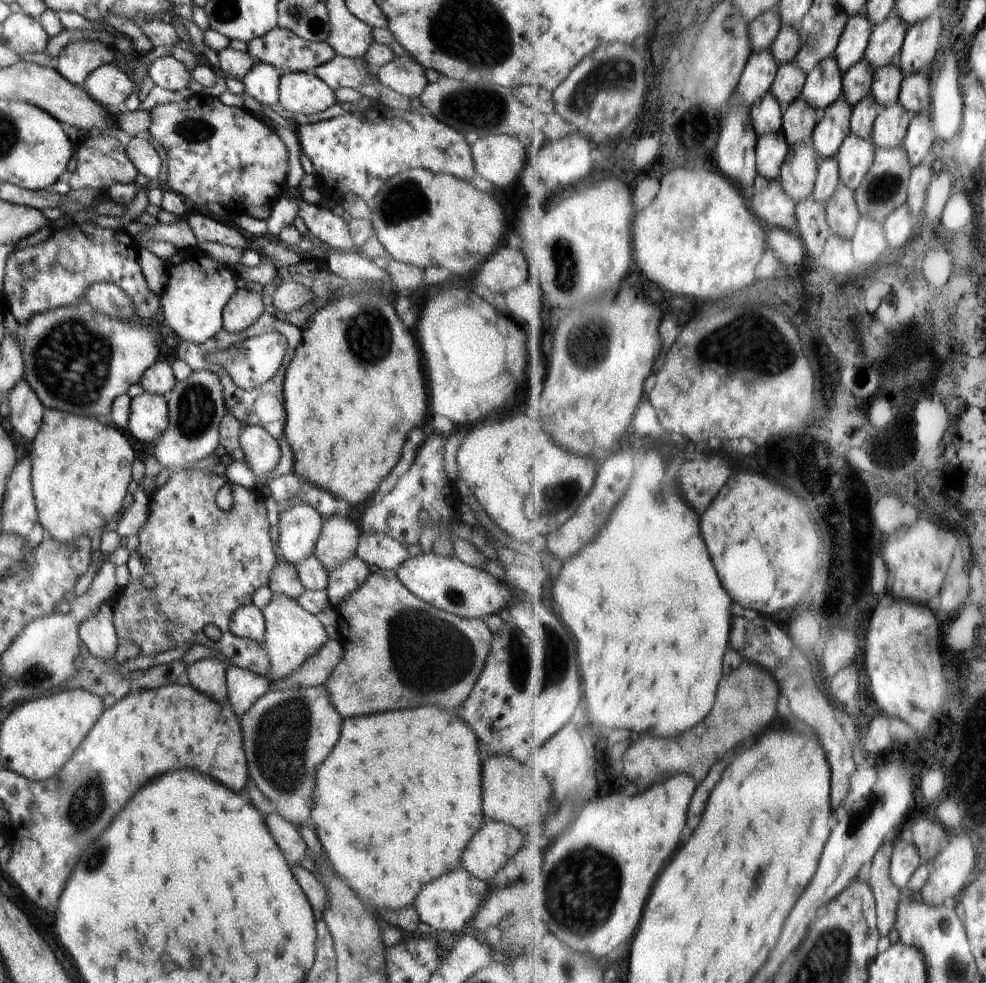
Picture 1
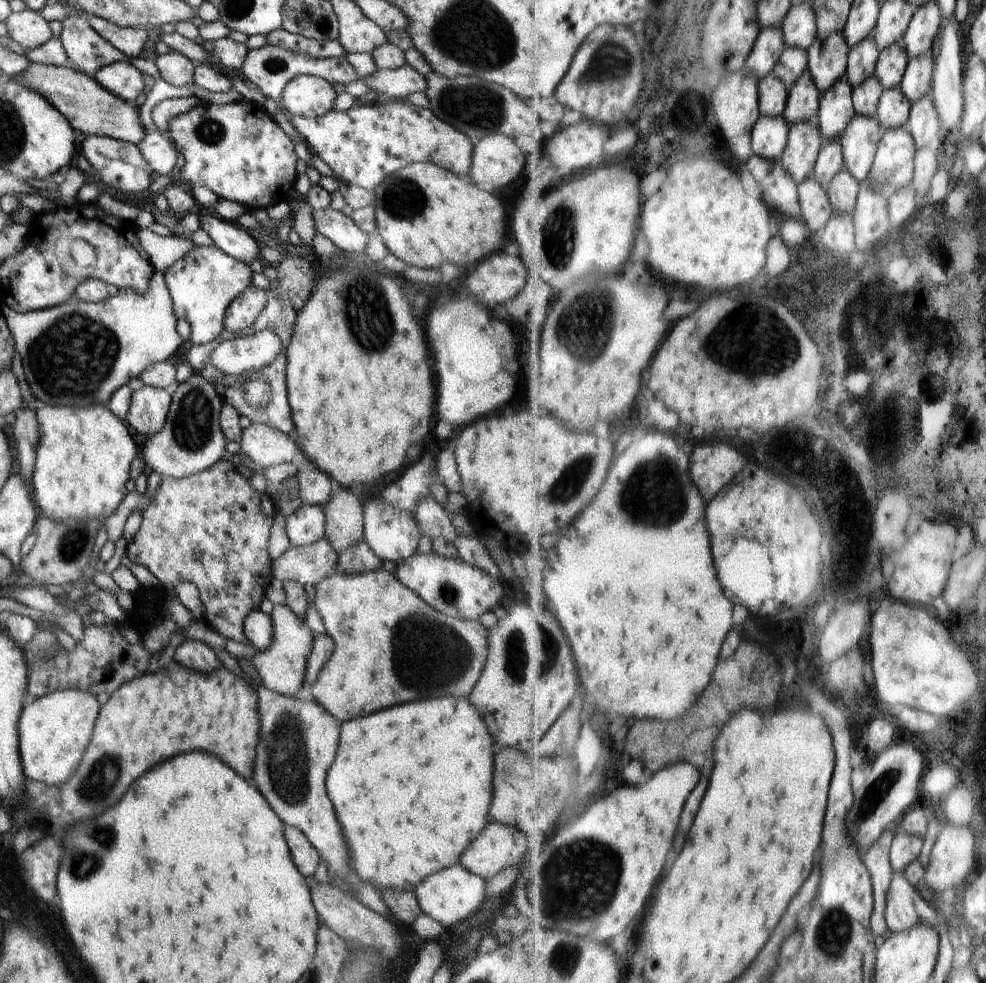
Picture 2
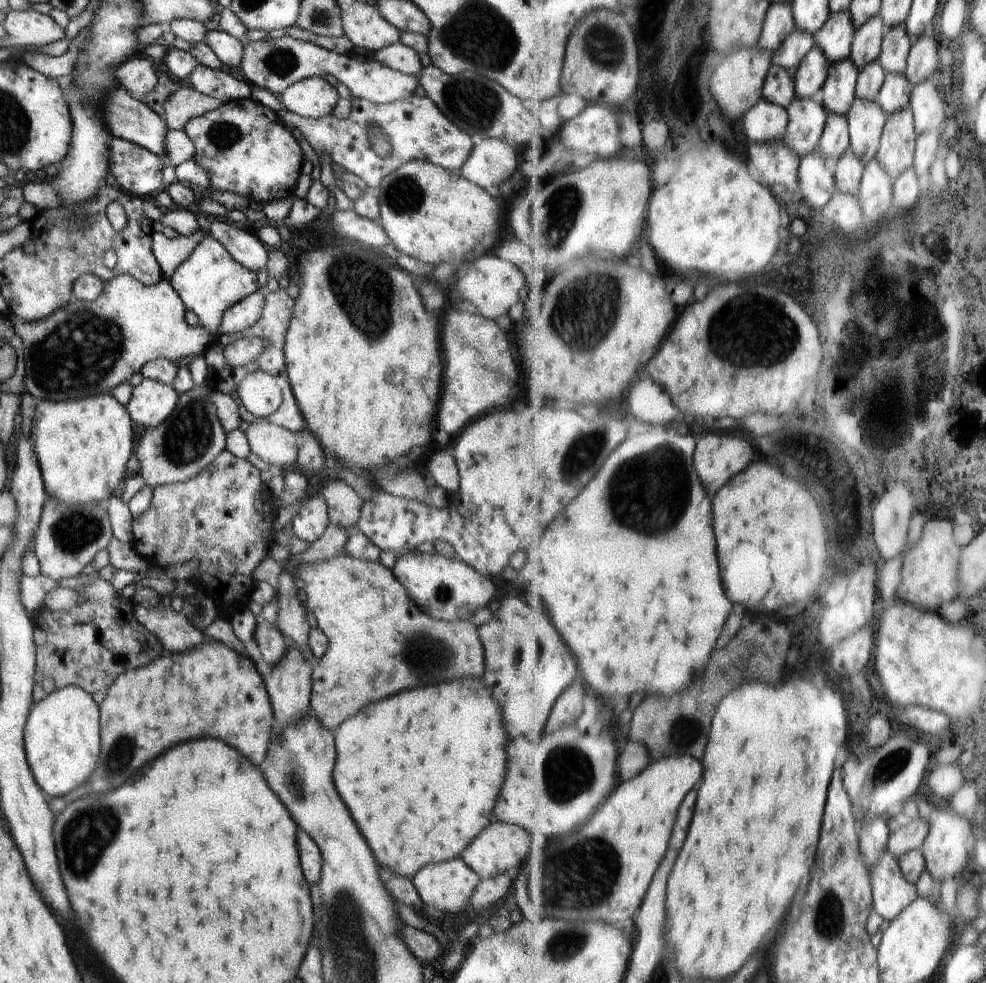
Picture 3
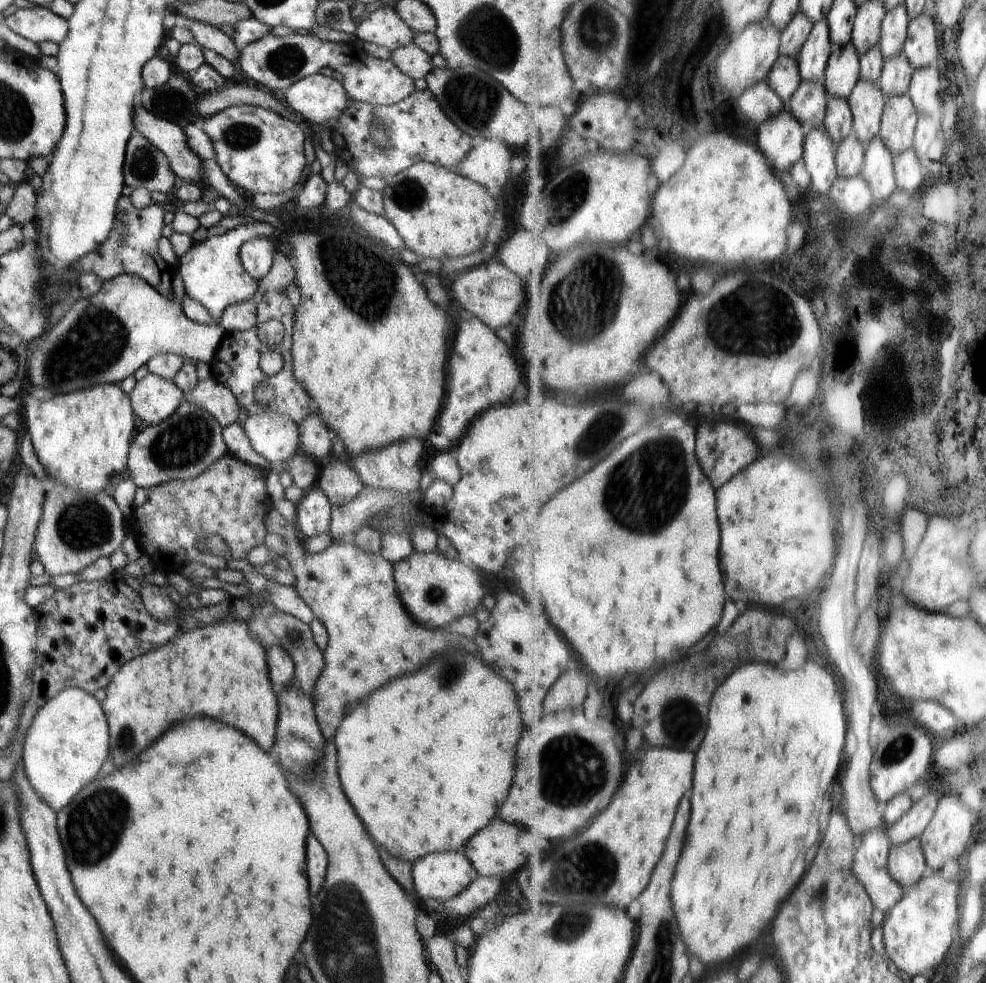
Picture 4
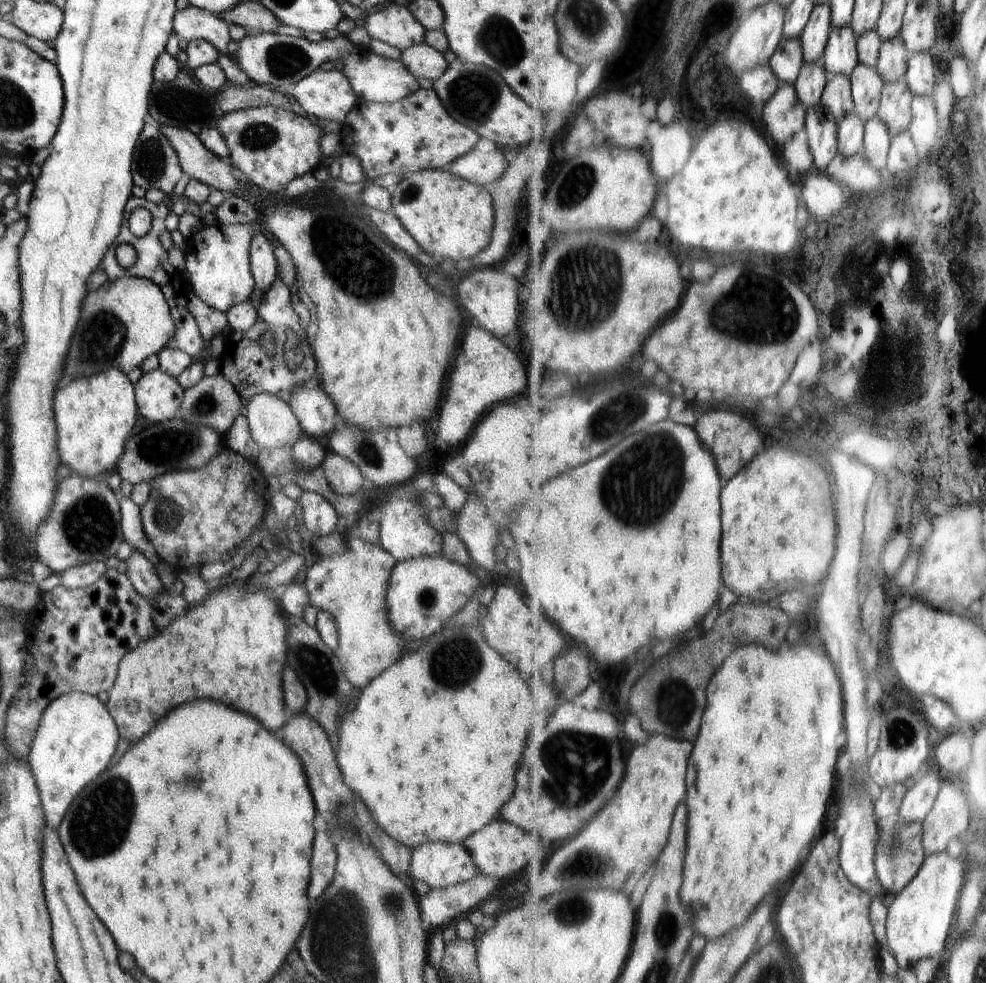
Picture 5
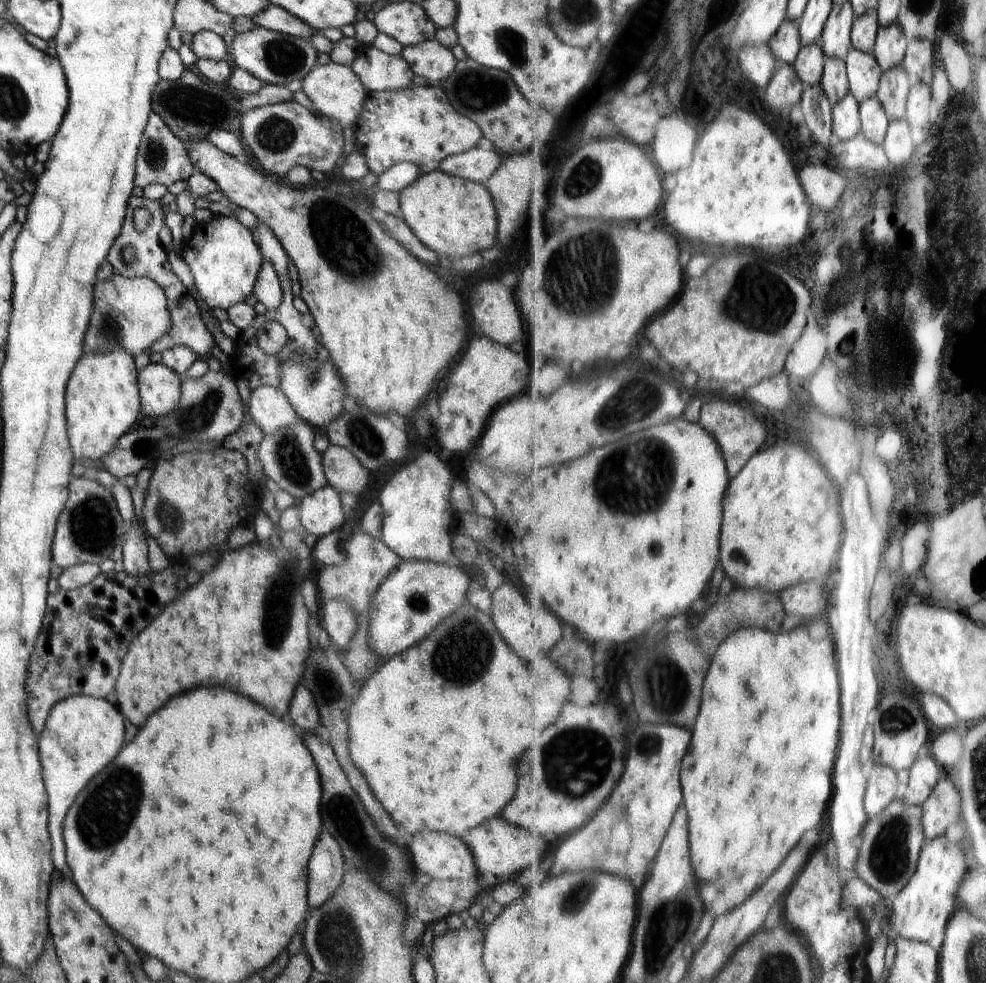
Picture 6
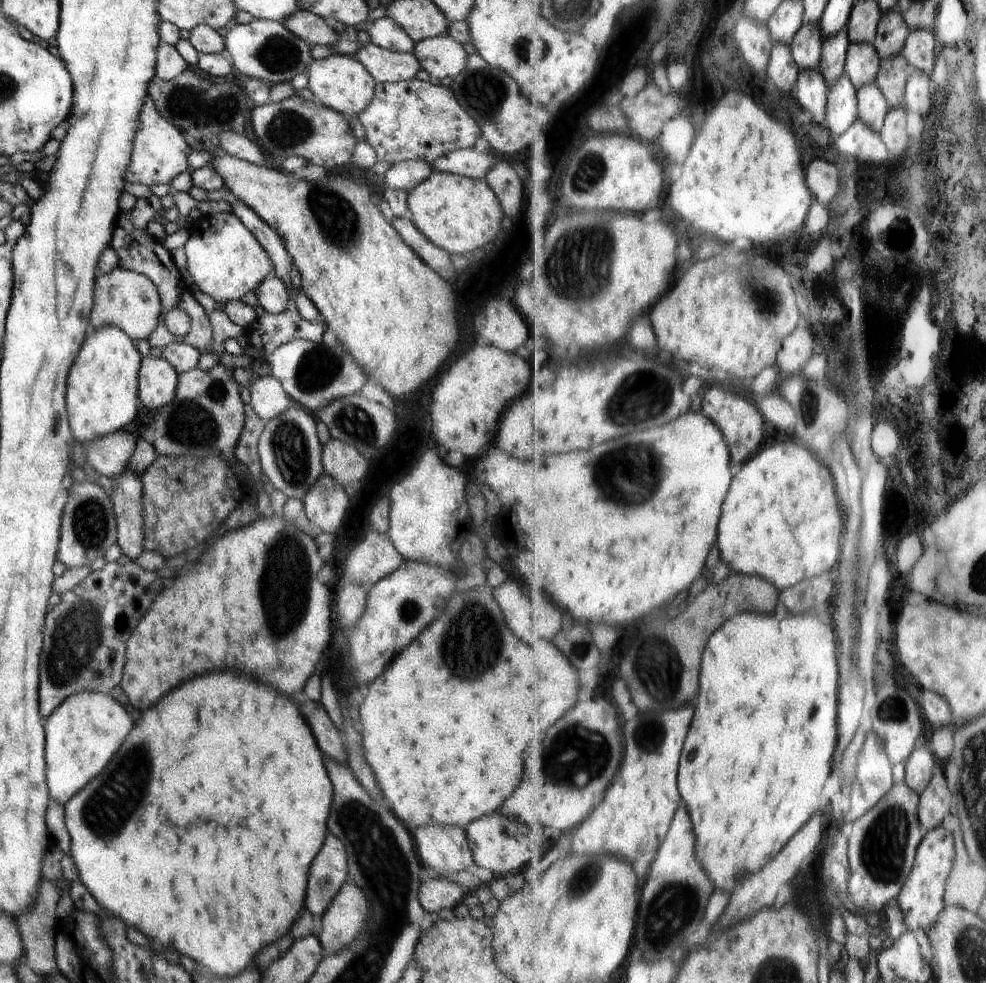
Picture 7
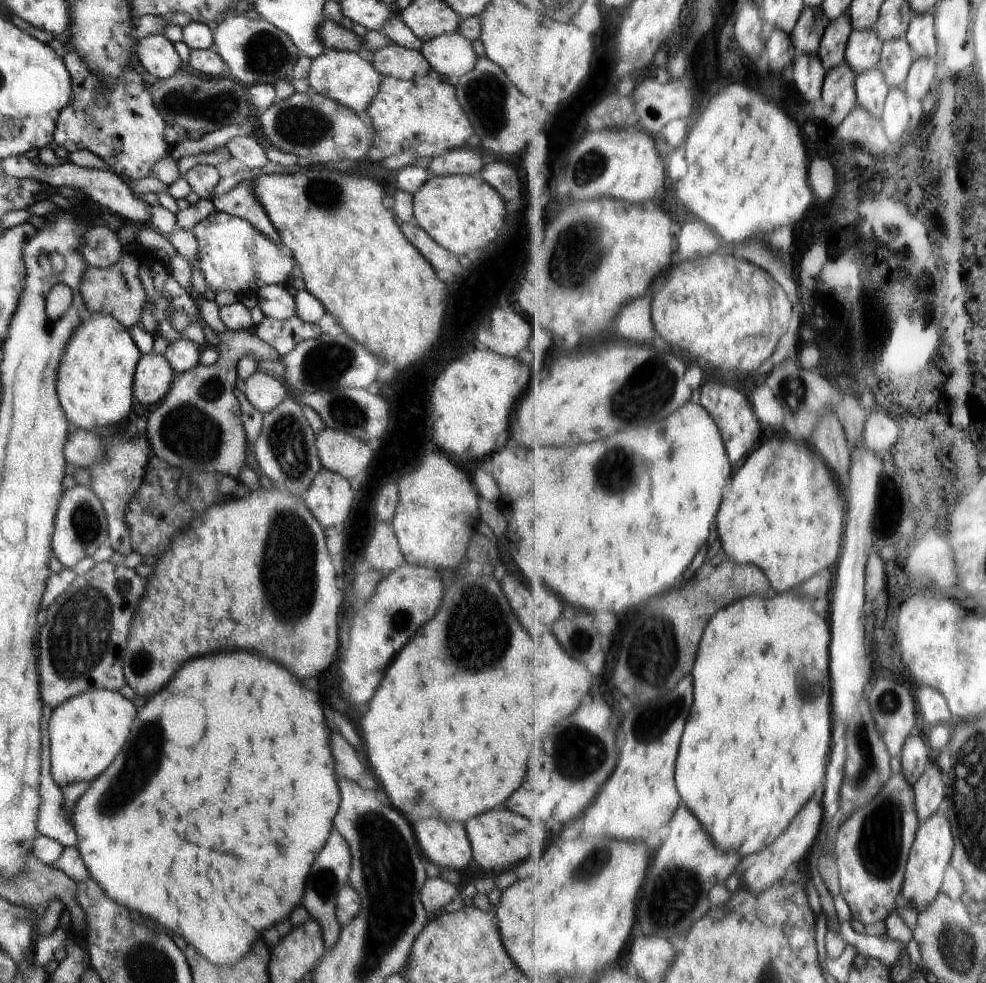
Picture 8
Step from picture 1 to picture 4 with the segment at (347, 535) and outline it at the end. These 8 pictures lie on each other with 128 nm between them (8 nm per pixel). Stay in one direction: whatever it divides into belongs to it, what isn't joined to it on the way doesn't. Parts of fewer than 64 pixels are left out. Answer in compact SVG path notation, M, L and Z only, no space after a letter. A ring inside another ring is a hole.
M333 458L328 461L319 473L317 487L324 492L332 507L346 506L360 494L364 484L349 461L340 462Z

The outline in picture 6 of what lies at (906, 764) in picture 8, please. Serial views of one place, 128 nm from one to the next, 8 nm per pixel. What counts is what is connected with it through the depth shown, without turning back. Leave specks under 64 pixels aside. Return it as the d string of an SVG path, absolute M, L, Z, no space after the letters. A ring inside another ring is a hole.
M928 752L926 758L922 754L920 760L914 764L914 768L909 772L910 780L902 792L903 797L910 806L923 808L930 800L930 796L934 794L936 786L940 784L940 766L932 758L932 754Z

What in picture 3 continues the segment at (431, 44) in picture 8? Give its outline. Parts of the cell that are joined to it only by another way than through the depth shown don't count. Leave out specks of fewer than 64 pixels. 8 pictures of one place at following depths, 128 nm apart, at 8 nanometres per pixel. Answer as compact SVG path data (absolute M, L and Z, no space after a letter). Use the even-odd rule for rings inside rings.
M400 42L375 51L373 59L392 70L417 78L423 69L419 53Z

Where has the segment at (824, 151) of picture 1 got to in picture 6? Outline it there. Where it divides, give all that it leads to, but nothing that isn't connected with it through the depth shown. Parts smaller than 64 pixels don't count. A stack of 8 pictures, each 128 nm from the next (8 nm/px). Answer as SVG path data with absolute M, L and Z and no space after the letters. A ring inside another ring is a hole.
M835 2L834 12L826 24L822 44L827 56L847 60L850 48L854 46L852 42L854 24L856 24L856 15L853 2L846 4Z

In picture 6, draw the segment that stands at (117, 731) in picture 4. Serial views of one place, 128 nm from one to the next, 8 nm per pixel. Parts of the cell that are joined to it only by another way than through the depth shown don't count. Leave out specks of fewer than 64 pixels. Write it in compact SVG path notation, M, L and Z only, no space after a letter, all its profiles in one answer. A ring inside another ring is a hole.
M258 541L251 542L244 547L240 547L232 552L226 552L222 554L222 550L218 553L218 562L216 566L202 576L202 580L188 588L186 592L182 592L174 602L166 604L166 608L132 640L128 647L128 652L124 655L121 664L120 674L116 680L115 690L117 696L116 708L120 710L120 714L124 718L130 720L134 726L142 726L144 720L148 718L148 714L156 712L158 708L162 708L166 704L166 700L174 694L180 694L184 690L192 690L196 686L226 686L226 688L232 688L234 692L240 692L260 704L264 704L266 708L272 708L272 712L276 712L278 716L288 716L290 714L290 702L292 696L294 696L294 690L296 686L302 681L302 674L304 674L304 664L308 660L308 654L310 654L310 630L308 630L308 624L310 624L310 616L312 612L308 608L304 608L304 598L302 596L302 582L304 582L304 575L300 572L298 566L294 566L294 563L289 559L280 559L278 552L269 542L259 543Z

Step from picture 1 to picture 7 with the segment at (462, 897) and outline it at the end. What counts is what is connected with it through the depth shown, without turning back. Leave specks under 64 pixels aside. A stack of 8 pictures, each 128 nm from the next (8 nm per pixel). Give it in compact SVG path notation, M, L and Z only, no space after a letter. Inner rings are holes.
M424 826L411 830L416 854L422 868L438 872L442 877L450 874L460 874L467 870L473 863L473 856L466 838L466 831L458 826Z

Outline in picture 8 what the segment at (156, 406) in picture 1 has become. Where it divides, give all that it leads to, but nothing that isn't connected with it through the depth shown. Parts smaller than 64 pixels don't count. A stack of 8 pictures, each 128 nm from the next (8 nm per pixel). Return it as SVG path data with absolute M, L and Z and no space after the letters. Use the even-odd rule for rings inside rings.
M142 353L134 372L134 396L142 404L158 404L170 392L175 375L164 355Z

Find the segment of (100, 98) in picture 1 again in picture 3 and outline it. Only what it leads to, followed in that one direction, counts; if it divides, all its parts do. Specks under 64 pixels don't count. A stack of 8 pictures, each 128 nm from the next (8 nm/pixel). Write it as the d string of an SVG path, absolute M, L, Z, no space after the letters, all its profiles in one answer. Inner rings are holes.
M130 58L122 62L118 68L114 68L114 78L124 90L138 94L148 94L156 86L155 64L146 58Z

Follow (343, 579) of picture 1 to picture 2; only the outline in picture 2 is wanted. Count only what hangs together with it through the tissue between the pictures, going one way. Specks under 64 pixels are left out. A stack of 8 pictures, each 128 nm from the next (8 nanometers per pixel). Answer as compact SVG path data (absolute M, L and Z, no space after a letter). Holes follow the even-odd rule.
M363 540L340 552L337 560L337 571L344 574L364 574L382 567L382 560L370 550Z

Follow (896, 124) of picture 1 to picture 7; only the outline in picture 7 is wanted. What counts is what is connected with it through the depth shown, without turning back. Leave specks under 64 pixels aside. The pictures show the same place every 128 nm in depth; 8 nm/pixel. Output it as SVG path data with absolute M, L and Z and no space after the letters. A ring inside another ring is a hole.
M899 8L883 13L878 36L874 42L882 60L900 56L905 51L910 33L911 28Z

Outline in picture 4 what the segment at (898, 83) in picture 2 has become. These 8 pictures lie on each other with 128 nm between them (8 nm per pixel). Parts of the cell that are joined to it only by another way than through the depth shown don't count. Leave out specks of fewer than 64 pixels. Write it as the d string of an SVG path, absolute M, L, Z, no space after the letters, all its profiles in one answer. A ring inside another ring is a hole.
M902 4L887 12L883 24L882 52L885 59L903 54L910 36L910 13L907 4Z

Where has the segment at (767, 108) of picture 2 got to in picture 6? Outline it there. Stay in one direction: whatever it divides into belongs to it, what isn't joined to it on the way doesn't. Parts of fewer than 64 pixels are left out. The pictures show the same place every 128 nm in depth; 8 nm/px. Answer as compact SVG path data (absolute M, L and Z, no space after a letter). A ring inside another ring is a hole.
M786 19L782 28L778 30L778 34L772 38L770 48L780 66L783 64L796 66L802 52L802 43L800 23Z

